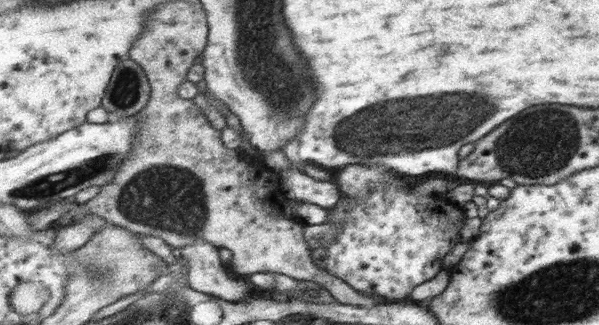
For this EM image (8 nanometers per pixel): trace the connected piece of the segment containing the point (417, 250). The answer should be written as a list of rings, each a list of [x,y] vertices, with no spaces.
[[[388,184],[380,186],[380,190],[375,190],[368,198],[363,198],[363,200],[344,196],[338,203],[338,206],[329,209],[329,211],[331,212],[331,222],[328,223],[338,223],[339,225],[342,225],[343,228],[342,231],[340,231],[340,235],[334,239],[334,242],[326,243],[326,245],[322,245],[322,247],[313,251],[314,262],[317,263],[317,266],[322,269],[324,273],[332,272],[332,274],[336,274],[336,277],[344,278],[344,280],[346,280],[348,284],[352,284],[356,290],[360,290],[360,292],[368,292],[368,295],[376,294],[377,296],[386,298],[386,300],[392,300],[392,303],[412,301],[411,294],[414,292],[416,286],[420,286],[420,284],[424,284],[424,282],[436,278],[442,270],[446,270],[446,268],[444,268],[444,258],[454,250],[456,244],[462,243],[461,230],[464,228],[467,219],[463,207],[454,203],[452,199],[448,198],[447,194],[418,196],[412,188],[406,188],[406,186],[398,186],[398,188],[394,188],[392,184],[390,184],[390,186],[388,186]]]

